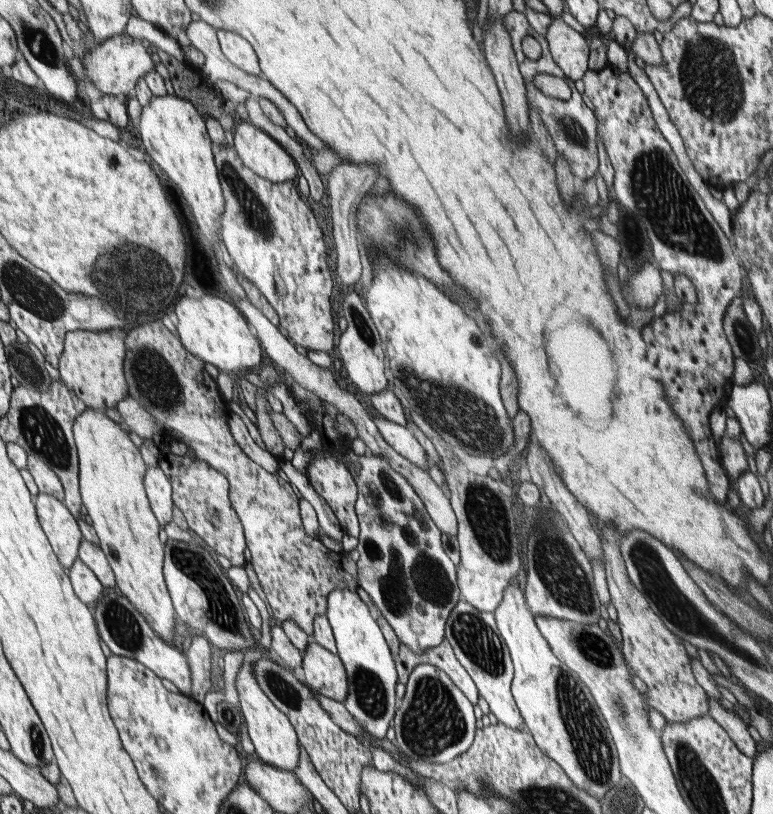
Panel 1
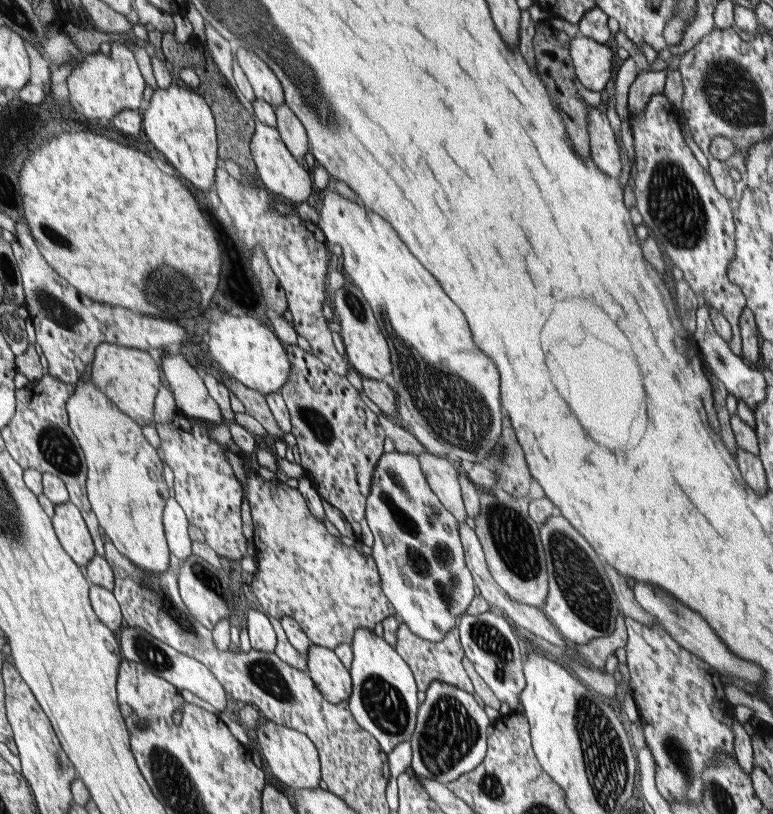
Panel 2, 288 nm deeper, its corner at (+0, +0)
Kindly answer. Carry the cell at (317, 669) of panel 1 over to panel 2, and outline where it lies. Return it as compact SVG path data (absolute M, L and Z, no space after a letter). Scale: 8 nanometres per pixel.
M309 646L307 652L307 670L305 670L315 688L323 694L325 700L339 704L347 702L353 692L353 682L349 668L337 658L337 654L329 648Z

